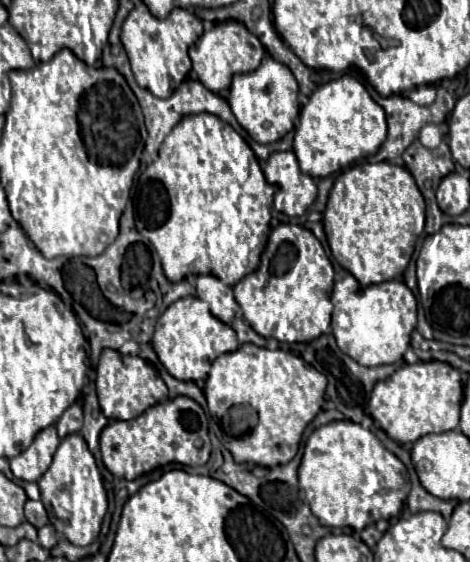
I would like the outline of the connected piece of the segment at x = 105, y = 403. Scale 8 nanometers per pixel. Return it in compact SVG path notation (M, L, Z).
M117 350L101 352L95 384L101 410L109 420L131 420L149 406L167 398L167 386L149 362L145 362L141 356L127 356Z

